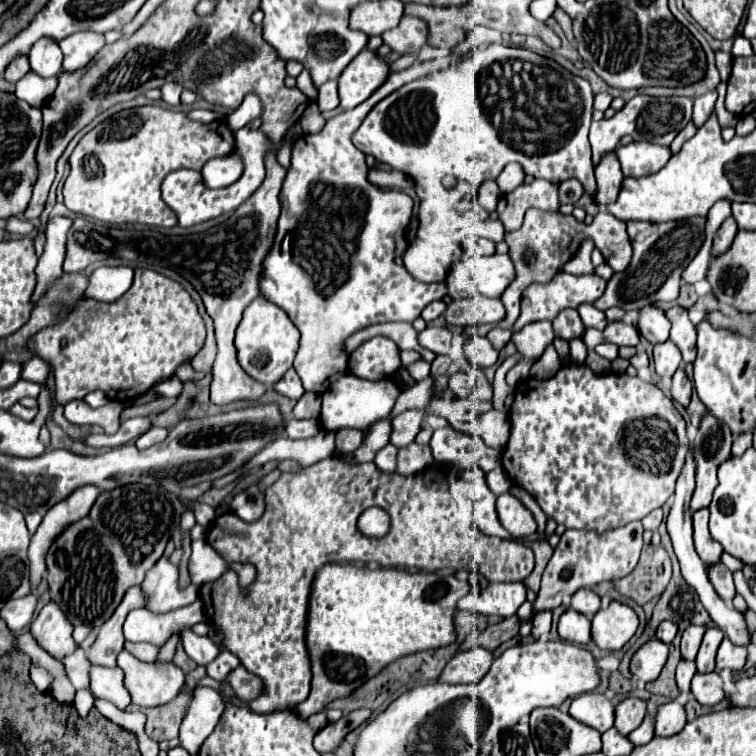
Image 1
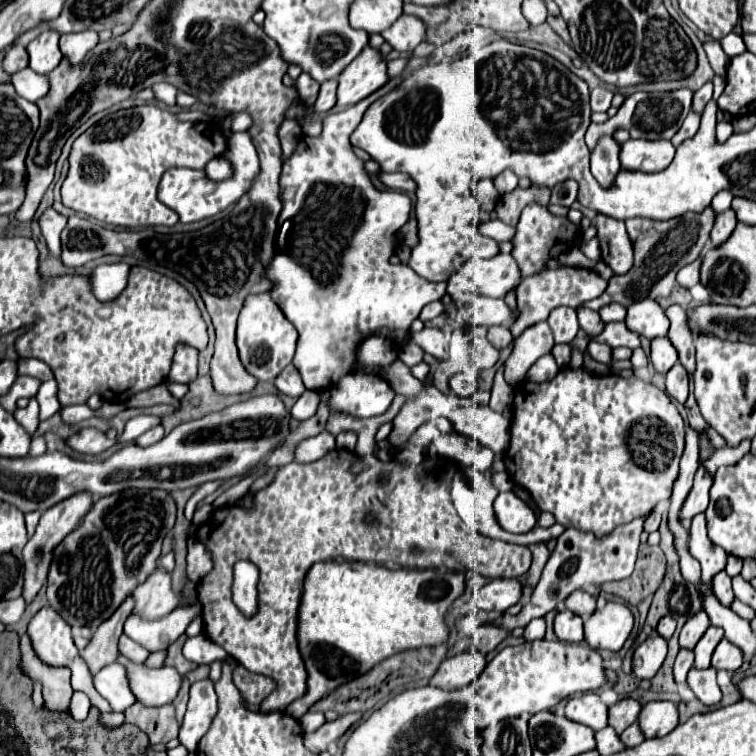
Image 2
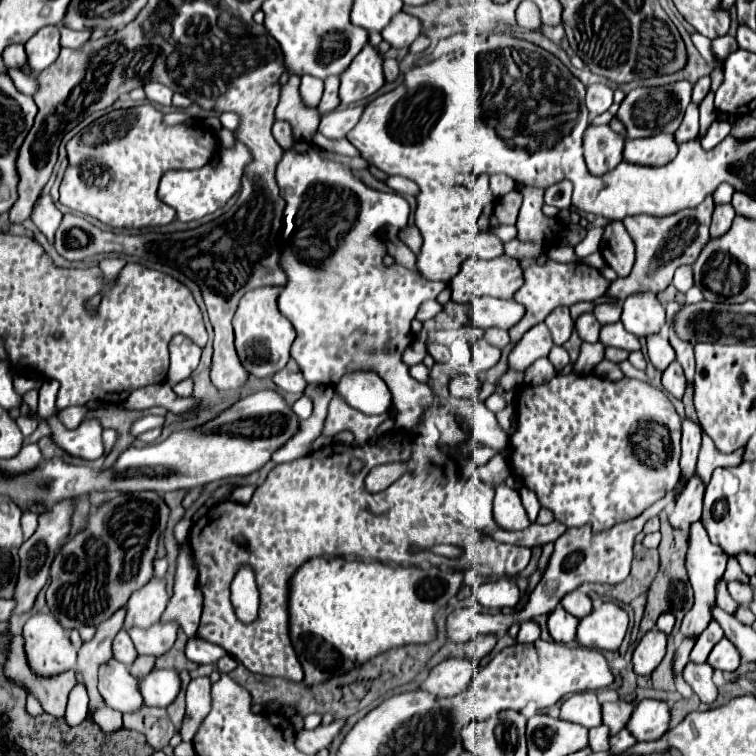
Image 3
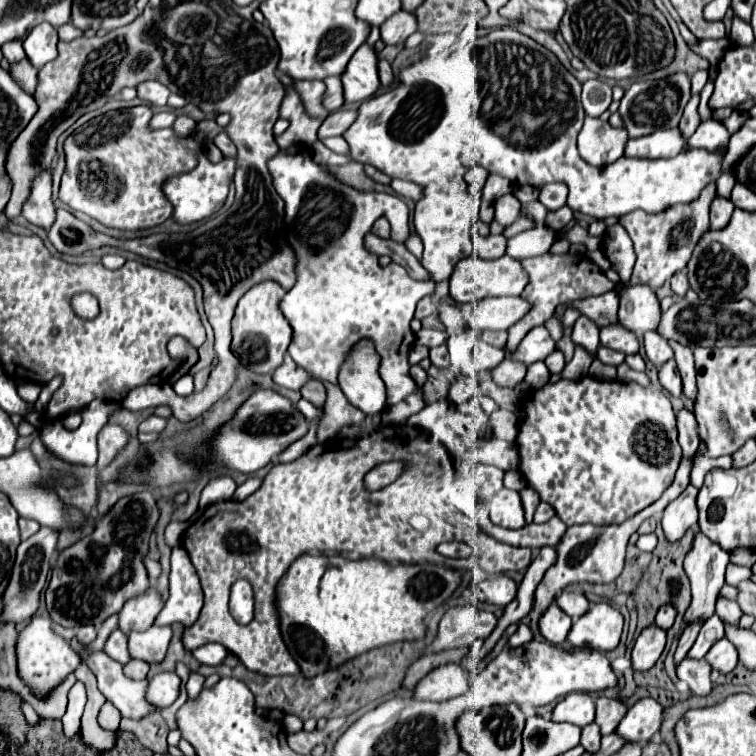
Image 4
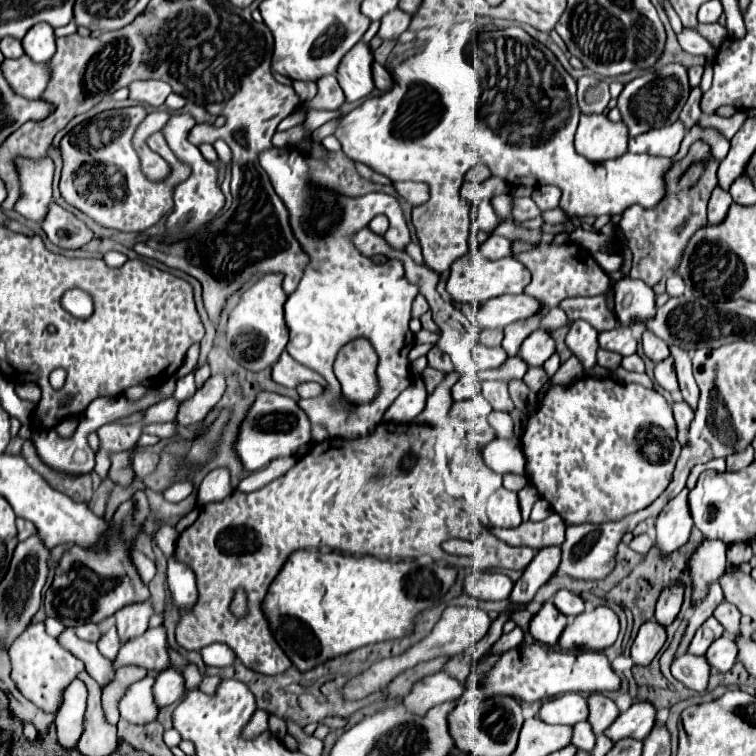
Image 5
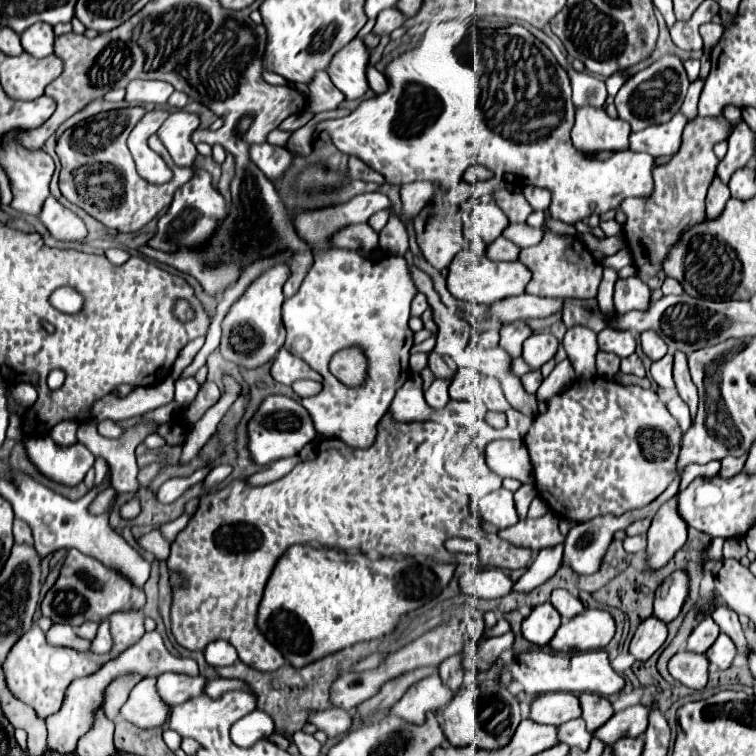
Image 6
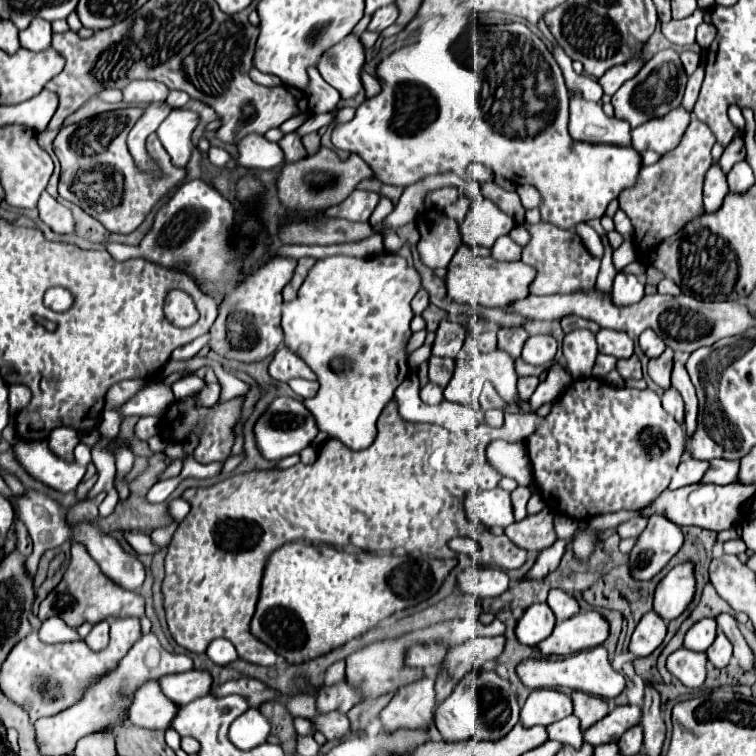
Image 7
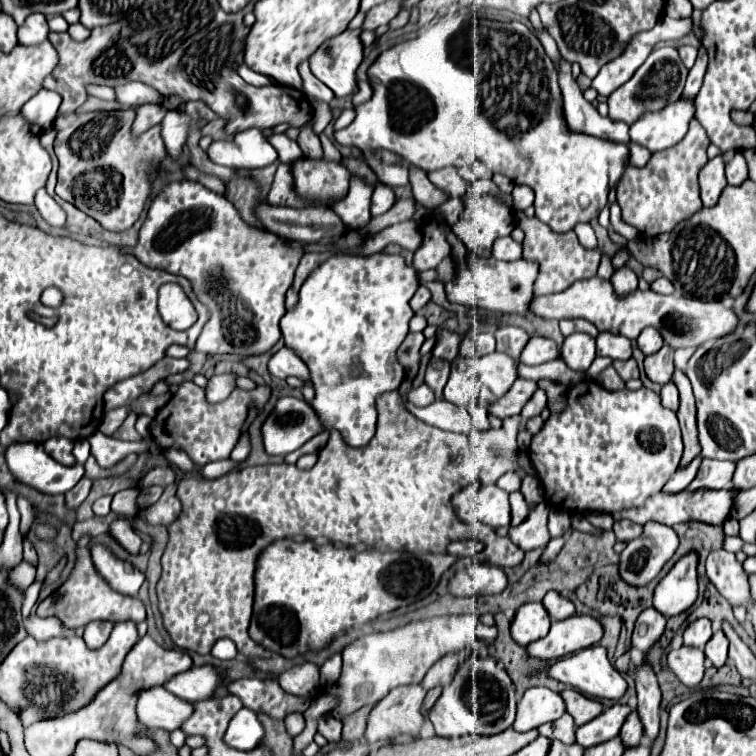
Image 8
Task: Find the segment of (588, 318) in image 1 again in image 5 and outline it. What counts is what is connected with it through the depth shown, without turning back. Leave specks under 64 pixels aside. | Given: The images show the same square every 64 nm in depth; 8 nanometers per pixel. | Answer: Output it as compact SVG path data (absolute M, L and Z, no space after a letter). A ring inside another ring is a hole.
M576 320L576 324L570 324L570 330L566 334L566 346L576 356L584 368L584 374L590 376L592 368L596 366L596 350L598 350L598 332L592 330L590 324L584 324L582 320Z

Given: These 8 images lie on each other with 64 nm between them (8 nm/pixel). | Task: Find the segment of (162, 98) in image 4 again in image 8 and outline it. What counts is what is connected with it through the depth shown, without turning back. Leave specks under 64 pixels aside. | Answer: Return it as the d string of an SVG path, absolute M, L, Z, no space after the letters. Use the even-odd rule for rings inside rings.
M130 82L128 86L116 86L114 92L116 92L116 102L124 104L126 108L136 108L136 106L142 106L142 104L162 102L162 96L154 88L148 88L146 84Z

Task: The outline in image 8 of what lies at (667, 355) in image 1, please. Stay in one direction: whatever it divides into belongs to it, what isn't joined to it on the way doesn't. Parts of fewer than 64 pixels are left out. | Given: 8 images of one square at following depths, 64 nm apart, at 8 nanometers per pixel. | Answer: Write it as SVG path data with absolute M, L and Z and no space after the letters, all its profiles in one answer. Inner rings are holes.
M644 328L644 332L638 336L638 348L648 356L650 352L658 352L662 348L662 336L656 332L656 328Z

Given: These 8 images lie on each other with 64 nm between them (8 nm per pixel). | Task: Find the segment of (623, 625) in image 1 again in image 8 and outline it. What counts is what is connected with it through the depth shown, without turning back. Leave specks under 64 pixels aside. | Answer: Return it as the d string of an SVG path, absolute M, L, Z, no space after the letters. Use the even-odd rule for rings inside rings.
M570 616L560 622L552 622L550 632L528 644L526 654L540 660L556 660L572 652L590 648L602 636L600 622L592 616Z

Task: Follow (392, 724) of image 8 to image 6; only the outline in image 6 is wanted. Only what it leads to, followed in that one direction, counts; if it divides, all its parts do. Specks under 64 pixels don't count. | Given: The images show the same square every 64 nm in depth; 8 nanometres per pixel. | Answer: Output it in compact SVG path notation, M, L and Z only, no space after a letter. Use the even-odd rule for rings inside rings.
M432 674L412 684L404 692L404 696L390 708L390 714L396 714L410 724L424 724L426 714L442 710L454 694L456 692L444 688L438 674Z

